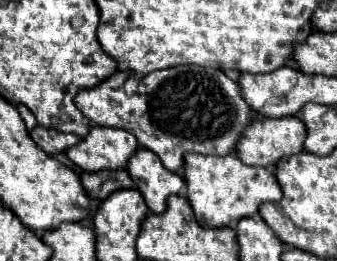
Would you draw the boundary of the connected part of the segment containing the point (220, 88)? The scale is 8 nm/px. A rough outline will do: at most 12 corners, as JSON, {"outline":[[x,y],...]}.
{"outline":[[217,68],[117,70],[73,102],[171,172],[233,154],[251,108]]}

